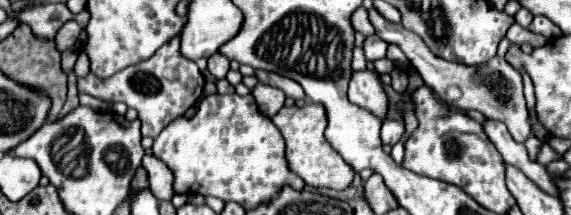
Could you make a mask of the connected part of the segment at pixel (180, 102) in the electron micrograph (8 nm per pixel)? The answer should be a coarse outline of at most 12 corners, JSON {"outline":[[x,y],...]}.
{"outline":[[176,35],[152,59],[78,91],[136,109],[154,139],[194,107],[204,75]]}

